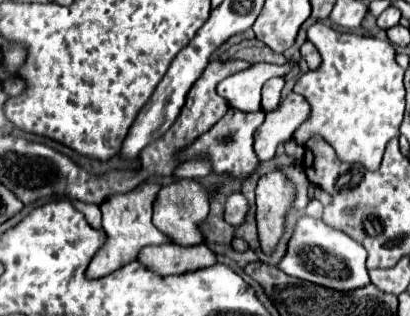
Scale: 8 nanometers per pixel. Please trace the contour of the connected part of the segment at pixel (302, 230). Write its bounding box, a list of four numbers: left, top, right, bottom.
[277,215,369,291]

